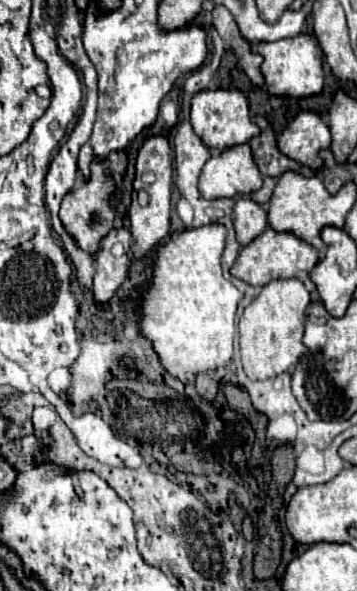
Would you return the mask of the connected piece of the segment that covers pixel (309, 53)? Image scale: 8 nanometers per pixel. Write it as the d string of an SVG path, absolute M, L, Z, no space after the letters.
M297 35L293 39L281 39L273 43L257 43L251 47L255 53L263 55L261 71L271 95L289 95L289 97L309 97L323 89L323 67L321 51L309 35Z

